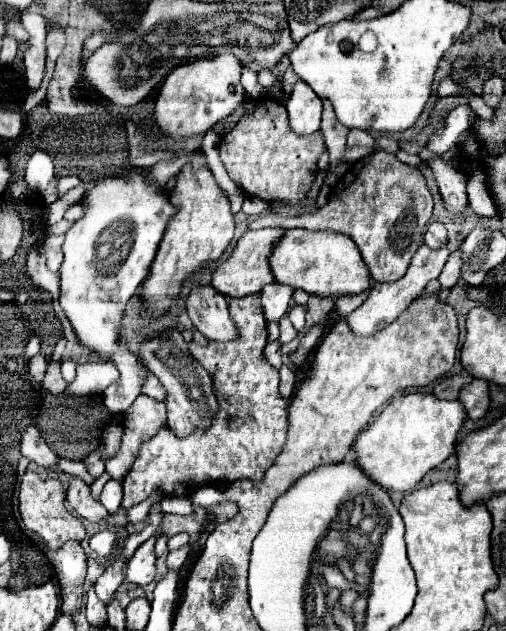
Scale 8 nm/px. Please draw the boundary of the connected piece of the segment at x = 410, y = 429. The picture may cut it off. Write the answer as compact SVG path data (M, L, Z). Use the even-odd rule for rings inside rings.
M406 394L394 398L384 412L358 436L356 464L382 488L410 492L414 486L448 456L454 454L456 436L466 420L458 400L440 400L434 394Z

